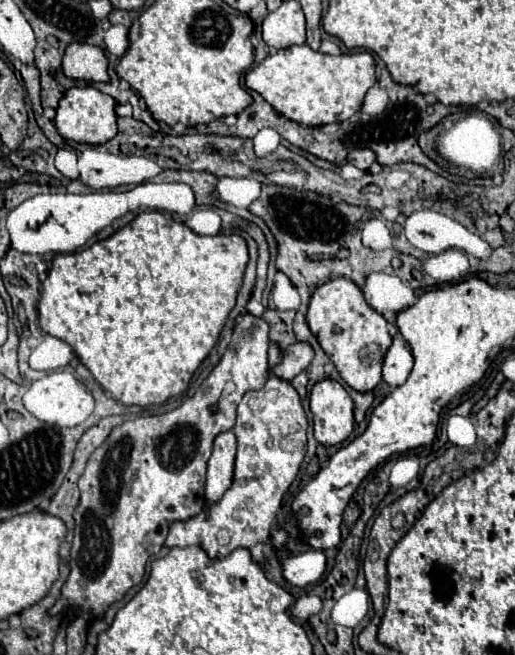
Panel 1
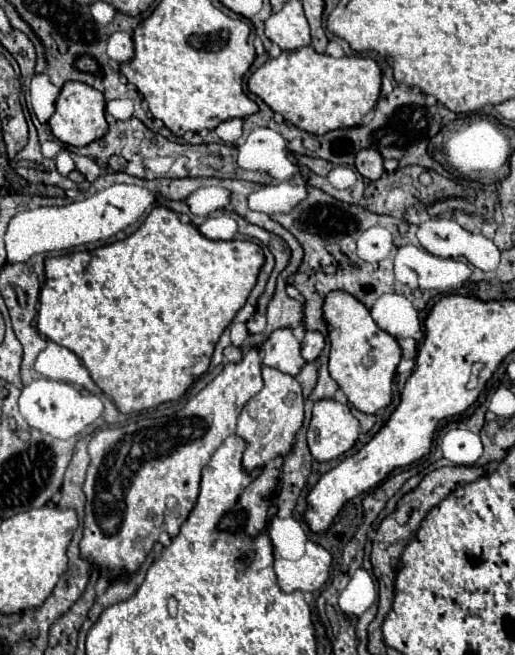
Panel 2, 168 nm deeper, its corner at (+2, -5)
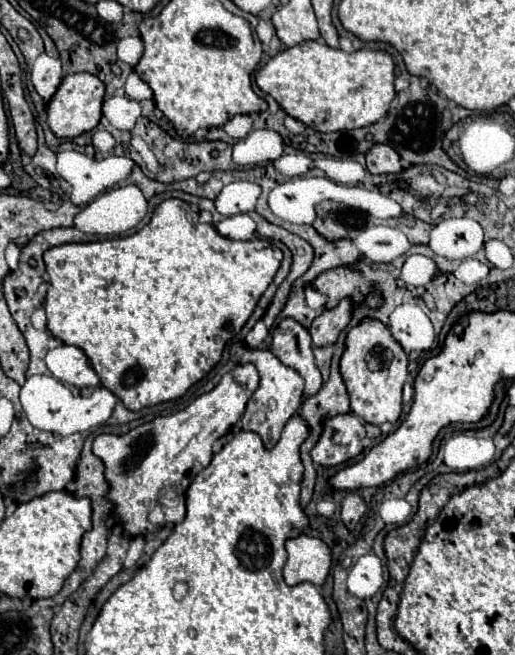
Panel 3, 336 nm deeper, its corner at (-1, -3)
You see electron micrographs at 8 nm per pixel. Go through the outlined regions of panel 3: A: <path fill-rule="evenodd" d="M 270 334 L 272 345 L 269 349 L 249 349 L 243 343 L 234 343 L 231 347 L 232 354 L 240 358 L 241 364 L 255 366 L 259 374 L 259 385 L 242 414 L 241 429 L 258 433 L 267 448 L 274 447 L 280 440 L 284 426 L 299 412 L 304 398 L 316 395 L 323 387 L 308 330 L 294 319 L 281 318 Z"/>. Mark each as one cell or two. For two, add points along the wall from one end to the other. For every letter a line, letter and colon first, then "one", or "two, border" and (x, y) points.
A: two, border (270, 348), (303, 379), (302, 395), (304, 397)

